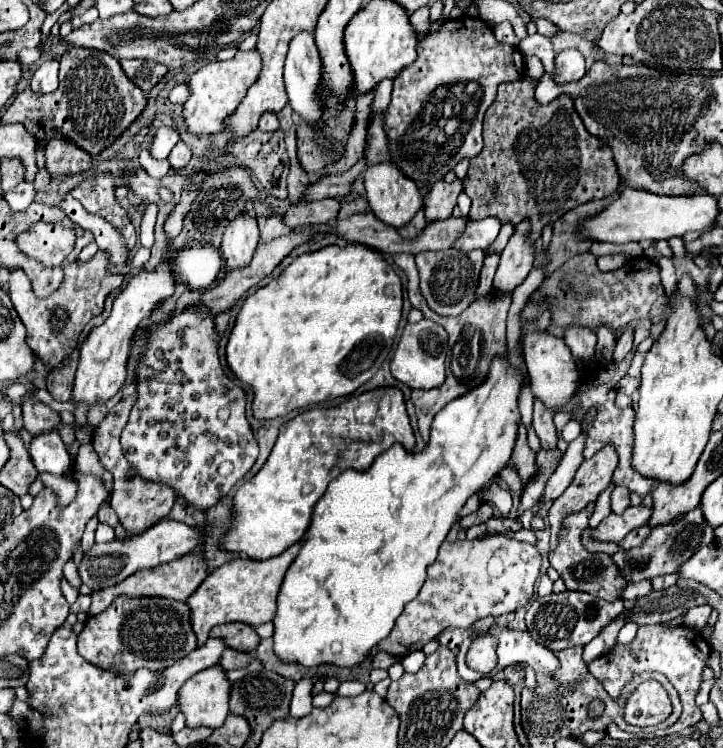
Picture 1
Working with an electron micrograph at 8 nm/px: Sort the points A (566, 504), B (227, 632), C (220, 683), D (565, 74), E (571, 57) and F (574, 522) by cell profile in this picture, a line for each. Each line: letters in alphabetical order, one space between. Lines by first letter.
A
B
C
D E
F

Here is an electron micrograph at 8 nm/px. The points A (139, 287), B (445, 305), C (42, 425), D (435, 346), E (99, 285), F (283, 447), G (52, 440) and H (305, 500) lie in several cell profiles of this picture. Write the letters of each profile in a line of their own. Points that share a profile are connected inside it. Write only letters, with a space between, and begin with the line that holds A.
A
B
C
D
E
F H
G

